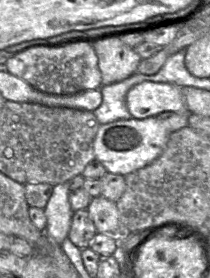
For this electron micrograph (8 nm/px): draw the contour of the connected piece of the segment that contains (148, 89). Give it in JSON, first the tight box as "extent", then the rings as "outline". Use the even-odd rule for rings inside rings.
{"extent":[126,82,189,119],"outline":[[[141,82],[126,95],[126,106],[135,119],[156,117],[164,112],[189,113],[182,87],[169,83]]]}

